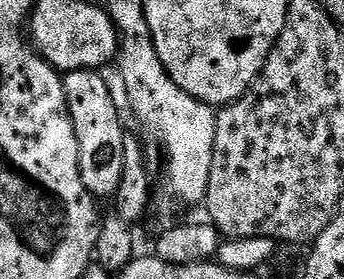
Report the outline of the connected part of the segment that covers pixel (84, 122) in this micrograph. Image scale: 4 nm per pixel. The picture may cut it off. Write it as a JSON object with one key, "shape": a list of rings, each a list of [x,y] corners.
{"shape":[[[70,70],[63,78],[67,108],[75,128],[75,140],[79,144],[79,172],[83,188],[97,200],[112,199],[119,188],[119,180],[123,180],[123,140],[127,133],[126,127],[121,127],[121,114],[105,83],[105,76],[96,70]]]}

